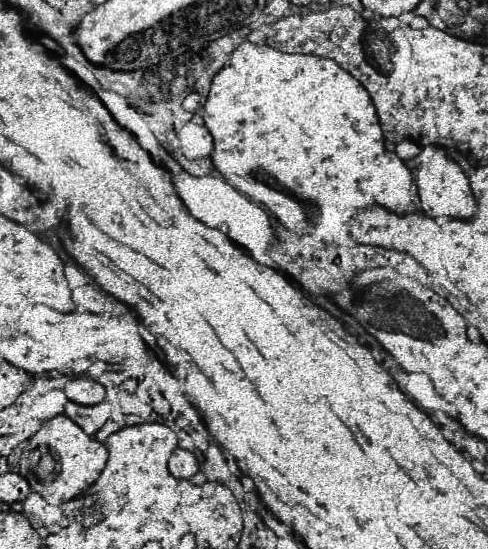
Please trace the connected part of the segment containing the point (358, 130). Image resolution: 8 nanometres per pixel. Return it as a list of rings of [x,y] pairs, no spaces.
[[[243,42],[223,66],[207,96],[207,130],[215,140],[211,160],[215,168],[243,196],[261,204],[289,232],[297,236],[313,234],[305,216],[305,206],[313,204],[321,212],[321,222],[333,222],[333,246],[347,236],[347,224],[359,212],[385,206],[391,212],[407,212],[411,204],[411,174],[407,166],[385,150],[383,132],[365,88],[331,60],[307,54],[281,54],[269,46]]]

